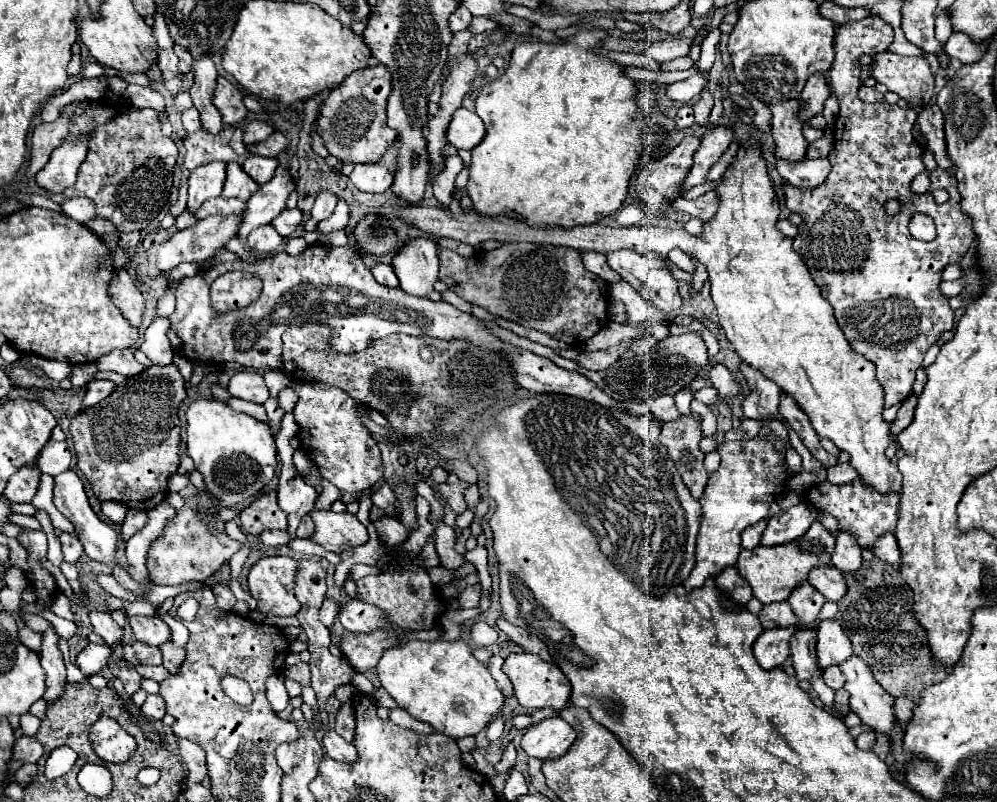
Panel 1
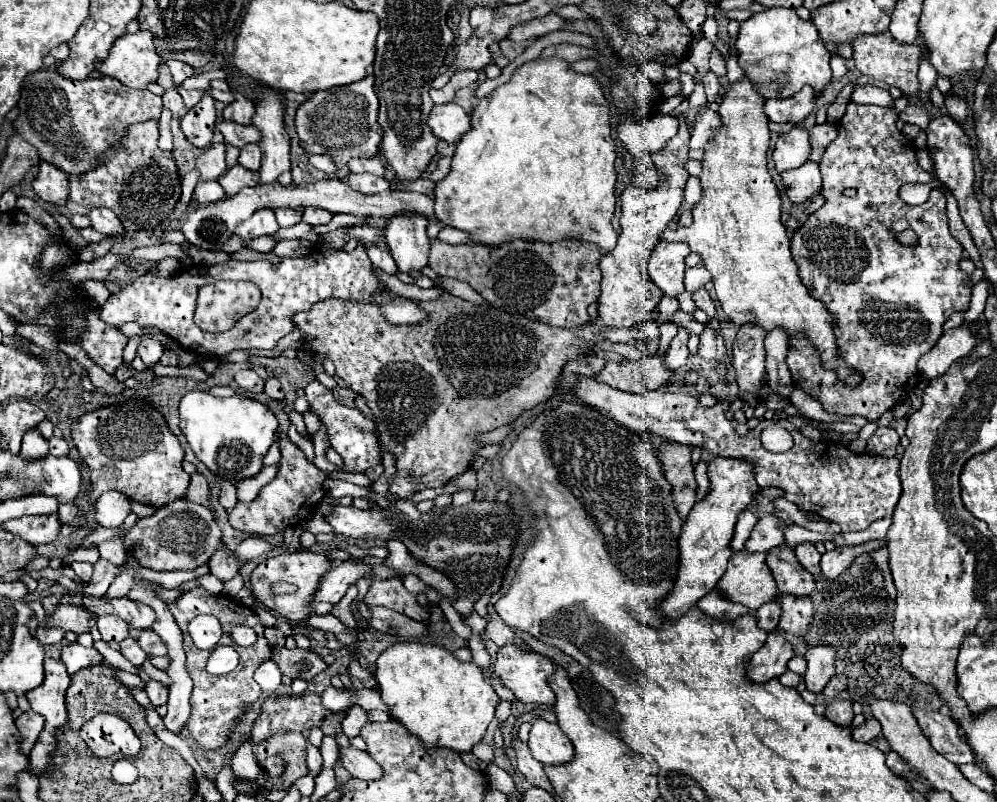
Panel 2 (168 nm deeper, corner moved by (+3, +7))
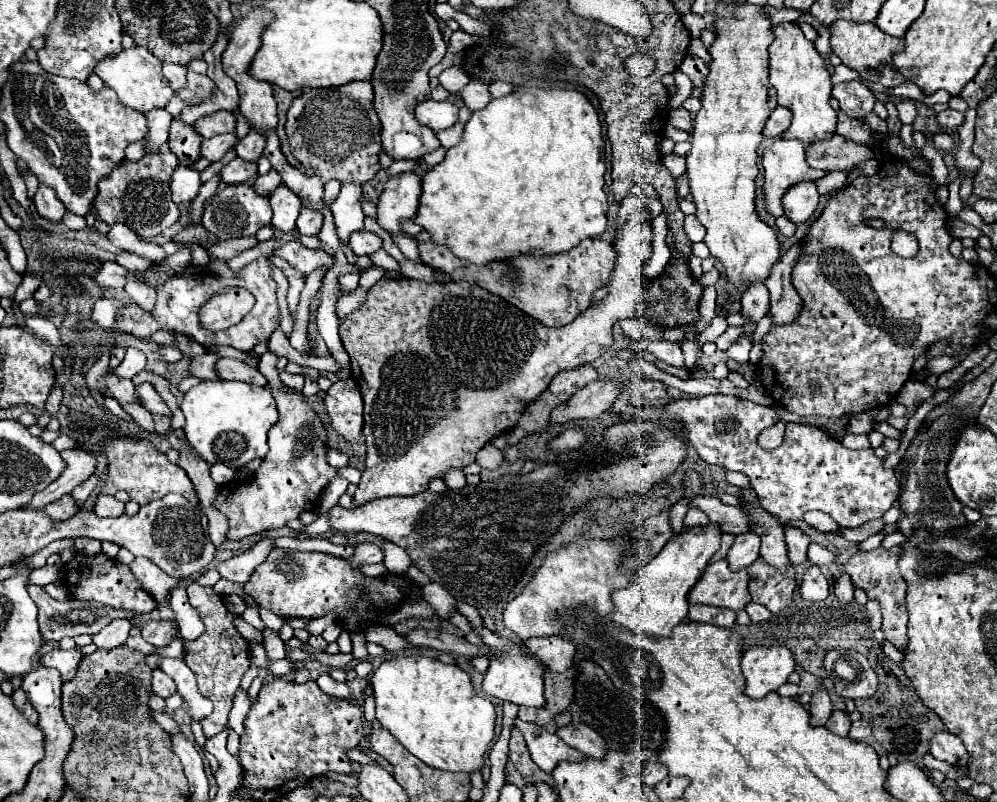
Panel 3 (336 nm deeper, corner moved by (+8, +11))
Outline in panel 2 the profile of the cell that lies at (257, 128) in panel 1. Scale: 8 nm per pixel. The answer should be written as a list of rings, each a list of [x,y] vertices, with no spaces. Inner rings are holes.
[[[236,93],[236,101],[230,103],[226,109],[224,109],[224,119],[228,121],[234,121],[234,123],[240,123],[240,125],[252,125],[252,117],[256,113],[256,107],[250,99],[246,99],[244,95]]]

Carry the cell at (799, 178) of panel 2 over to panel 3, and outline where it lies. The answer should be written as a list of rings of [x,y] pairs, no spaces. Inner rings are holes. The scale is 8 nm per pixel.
[[[799,183],[793,185],[785,195],[783,195],[783,209],[785,217],[793,221],[795,225],[805,223],[807,219],[813,217],[815,209],[819,205],[819,193],[815,183]]]

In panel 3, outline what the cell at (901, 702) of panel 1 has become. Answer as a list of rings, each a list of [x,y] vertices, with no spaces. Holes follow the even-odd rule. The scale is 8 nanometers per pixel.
[[[949,731],[937,733],[931,741],[931,755],[939,761],[945,761],[953,767],[967,767],[969,755],[961,739]]]

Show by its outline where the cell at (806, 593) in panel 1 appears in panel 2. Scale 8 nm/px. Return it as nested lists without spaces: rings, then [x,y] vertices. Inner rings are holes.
[[[786,545],[768,551],[768,565],[774,573],[780,593],[792,597],[810,597],[816,591],[816,579],[798,565],[794,551]]]

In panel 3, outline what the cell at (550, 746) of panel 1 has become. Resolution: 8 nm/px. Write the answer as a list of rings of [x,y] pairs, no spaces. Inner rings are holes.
[[[515,719],[513,725],[521,729],[533,761],[547,773],[551,773],[557,767],[559,761],[579,763],[579,761],[585,759],[583,753],[579,753],[577,749],[565,745],[557,735],[553,735],[553,733],[533,725],[533,723],[523,723],[523,721]]]

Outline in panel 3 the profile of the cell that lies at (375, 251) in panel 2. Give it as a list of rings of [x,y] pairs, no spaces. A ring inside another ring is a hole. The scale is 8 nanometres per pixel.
[[[361,231],[361,233],[351,235],[349,245],[351,245],[351,249],[353,249],[355,255],[371,255],[371,253],[375,253],[377,249],[381,249],[383,239],[381,239],[379,235],[375,235],[375,233]]]

